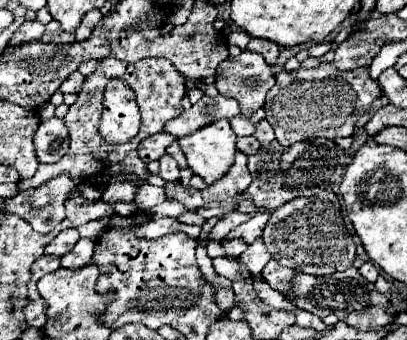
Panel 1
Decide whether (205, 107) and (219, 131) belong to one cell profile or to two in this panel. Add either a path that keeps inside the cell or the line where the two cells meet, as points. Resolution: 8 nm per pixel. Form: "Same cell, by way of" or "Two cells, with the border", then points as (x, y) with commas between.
Two cells, with the border (177, 139), (185, 138), (201, 130), (204, 126), (218, 122), (218, 120), (228, 119), (229, 121)

